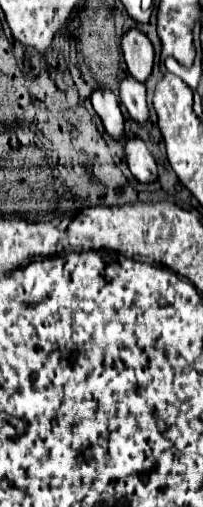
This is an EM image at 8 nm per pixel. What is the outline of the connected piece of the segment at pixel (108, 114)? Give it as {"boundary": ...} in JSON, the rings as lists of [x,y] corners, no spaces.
{"boundary":[[[94,88],[90,100],[92,100],[96,114],[102,118],[106,132],[112,136],[120,136],[124,132],[124,118],[122,118],[116,94],[112,90]]]}

